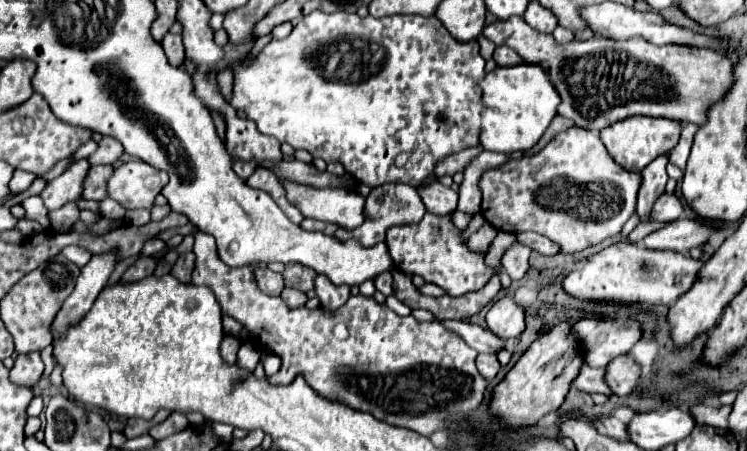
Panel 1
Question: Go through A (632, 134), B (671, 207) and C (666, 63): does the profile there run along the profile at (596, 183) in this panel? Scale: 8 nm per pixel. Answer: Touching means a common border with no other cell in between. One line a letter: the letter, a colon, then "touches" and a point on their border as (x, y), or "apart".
A: touches (613, 158)
B: apart
C: touches (587, 128)

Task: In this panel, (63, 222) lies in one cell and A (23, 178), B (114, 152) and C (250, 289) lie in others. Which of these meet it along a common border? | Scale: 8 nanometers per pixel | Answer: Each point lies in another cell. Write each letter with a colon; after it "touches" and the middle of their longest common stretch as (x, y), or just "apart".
A: apart
B: apart
C: apart

